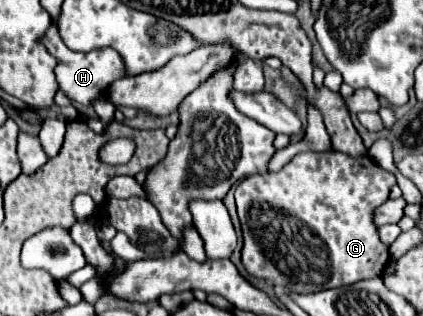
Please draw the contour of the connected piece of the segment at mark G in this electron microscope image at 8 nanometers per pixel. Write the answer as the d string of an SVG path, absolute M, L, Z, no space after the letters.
M333 149L313 154L297 154L279 172L265 172L245 178L235 188L237 214L243 228L243 266L245 270L263 280L271 280L275 290L293 290L309 294L317 290L329 290L359 280L375 278L383 274L389 264L389 246L381 242L373 212L381 206L395 184L395 176L385 172L369 156L347 156Z

